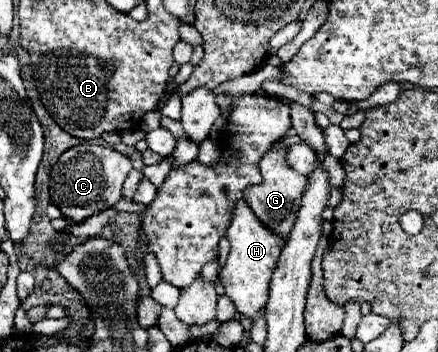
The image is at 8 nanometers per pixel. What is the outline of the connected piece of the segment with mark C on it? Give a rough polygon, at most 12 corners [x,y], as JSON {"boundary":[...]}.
{"boundary":[[82,142],[50,172],[50,202],[82,222],[122,198],[128,156]]}

